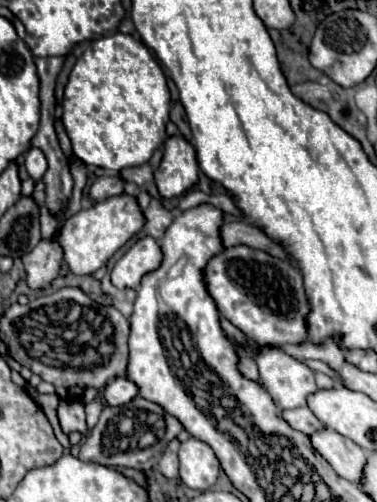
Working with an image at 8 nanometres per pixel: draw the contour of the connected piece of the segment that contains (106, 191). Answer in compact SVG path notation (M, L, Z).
M109 174L109 176L101 176L93 182L93 186L89 188L89 202L97 204L101 200L107 200L111 196L117 196L123 192L123 180L117 174Z

